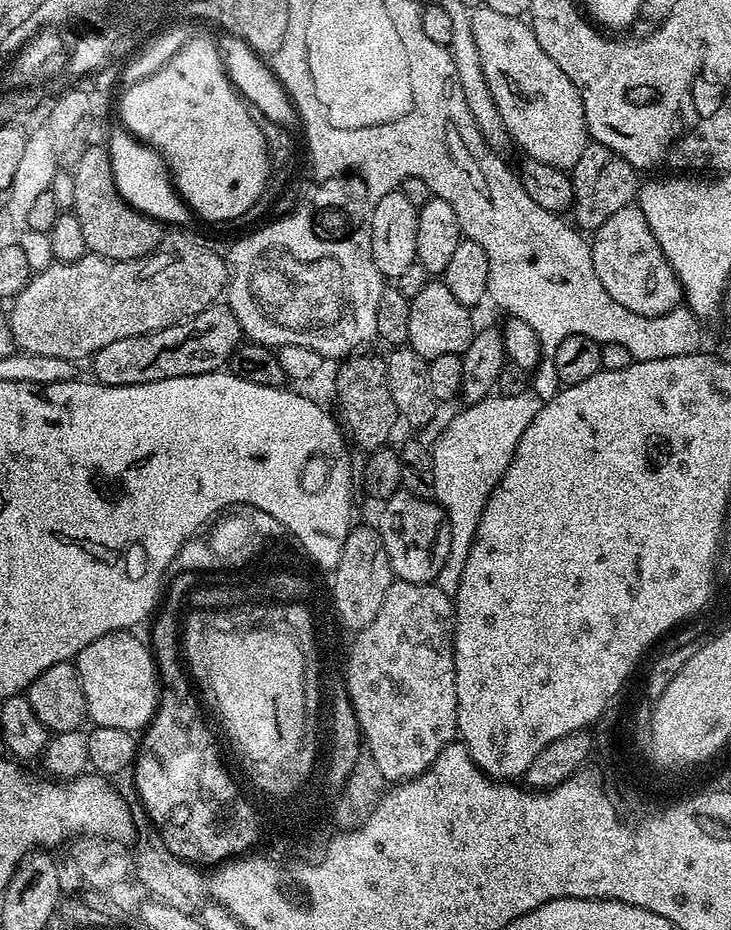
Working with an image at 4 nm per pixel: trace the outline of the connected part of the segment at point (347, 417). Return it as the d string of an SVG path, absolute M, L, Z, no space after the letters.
M366 353L345 357L337 365L334 388L351 441L353 438L366 452L373 452L389 443L388 438L395 424L398 424L399 412L390 395L389 382L386 381L385 359Z

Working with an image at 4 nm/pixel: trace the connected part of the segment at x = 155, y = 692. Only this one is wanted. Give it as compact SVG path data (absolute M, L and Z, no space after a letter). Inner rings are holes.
M131 631L111 632L86 646L76 656L74 661L78 670L78 678L82 682L82 694L86 694L88 707L87 719L97 728L114 726L118 730L136 734L147 729L152 723L152 716L156 713L156 705L160 698L161 685L158 683L158 669L154 653L147 643L132 636Z

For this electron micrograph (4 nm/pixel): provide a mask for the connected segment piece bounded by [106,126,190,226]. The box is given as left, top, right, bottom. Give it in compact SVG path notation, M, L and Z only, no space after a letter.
M116 126L110 134L106 147L111 158L111 170L114 172L115 185L123 200L134 206L139 212L162 224L184 226L190 217L190 209L180 198L176 185L171 181L167 164L156 149L152 149L122 126Z

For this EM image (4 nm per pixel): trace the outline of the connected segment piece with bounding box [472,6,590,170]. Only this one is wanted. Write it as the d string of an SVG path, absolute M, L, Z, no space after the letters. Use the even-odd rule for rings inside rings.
M481 6L472 9L472 30L474 43L478 46L478 58L482 60L482 70L494 98L494 106L498 106L498 114L502 114L502 122L511 143L517 144L527 159L571 170L578 158L582 158L582 150L586 150L590 143L582 98L578 90L574 90L574 82L570 82L570 78L566 78L566 74L558 70L557 64L546 54L546 50L538 46L538 38L534 38L534 30L527 19L498 14L498 10Z

